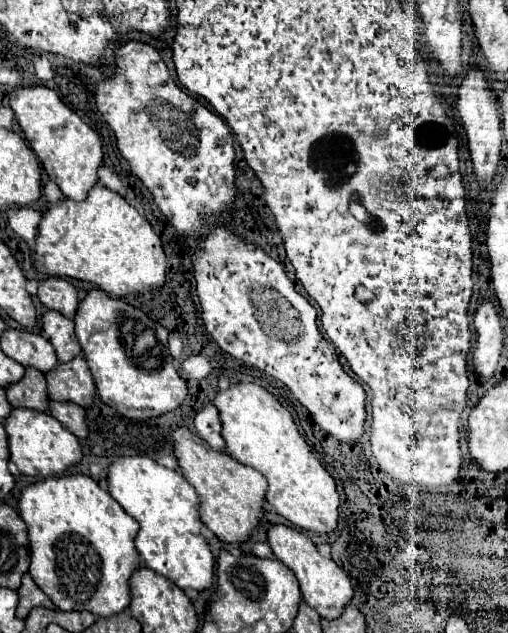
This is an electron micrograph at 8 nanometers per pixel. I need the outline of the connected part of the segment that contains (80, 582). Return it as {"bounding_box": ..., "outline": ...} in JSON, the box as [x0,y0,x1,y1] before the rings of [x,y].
{"bounding_box":[19,474,139,616],"outline":[[[67,474],[67,476],[53,476],[53,478],[43,478],[35,484],[29,484],[21,490],[19,494],[19,516],[21,520],[27,524],[27,540],[29,540],[29,556],[31,556],[31,568],[29,568],[29,574],[33,576],[35,584],[51,598],[51,602],[59,608],[59,610],[89,610],[91,614],[95,616],[113,616],[117,612],[121,612],[127,604],[129,604],[129,578],[131,578],[131,572],[139,566],[139,554],[133,546],[133,538],[139,530],[137,522],[127,516],[127,512],[107,494],[107,490],[99,488],[99,484],[85,476],[85,474]]]}

